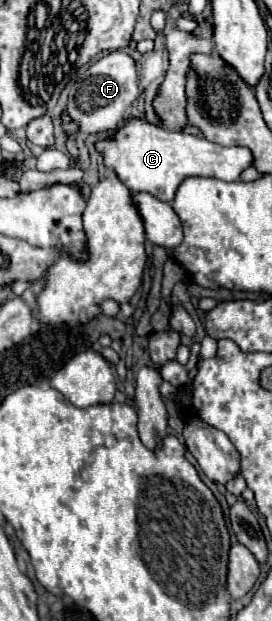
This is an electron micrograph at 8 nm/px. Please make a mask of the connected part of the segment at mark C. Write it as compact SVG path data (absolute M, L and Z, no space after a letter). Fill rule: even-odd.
M131 117L127 119L121 127L117 127L113 131L111 137L99 139L95 141L95 149L99 151L99 155L103 157L103 165L109 169L115 169L117 177L121 179L121 183L131 189L133 193L137 191L145 191L151 193L153 197L161 199L161 201L173 201L177 185L189 177L189 175L201 175L201 177L215 177L221 181L237 181L239 173L251 165L253 155L249 153L249 149L245 147L223 147L217 143L211 143L199 135L187 135L183 131L167 131L155 123L149 123L147 119L141 117Z

